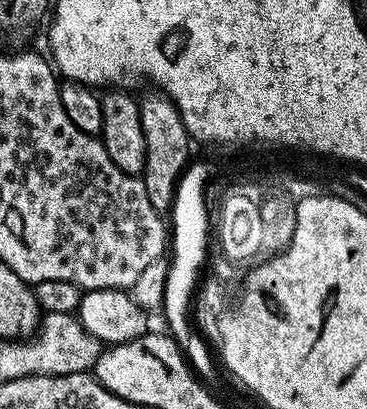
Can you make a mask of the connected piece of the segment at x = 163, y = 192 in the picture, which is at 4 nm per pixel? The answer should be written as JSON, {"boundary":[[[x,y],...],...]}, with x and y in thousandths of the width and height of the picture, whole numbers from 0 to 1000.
{"boundary":[[[409,222],[398,240],[384,240],[381,306],[392,311],[398,359],[398,396],[381,430],[403,467],[403,487],[414,487],[414,506],[452,516],[471,504],[477,462],[520,391],[523,337],[501,311],[501,291],[490,291],[490,271],[439,222]]]}

